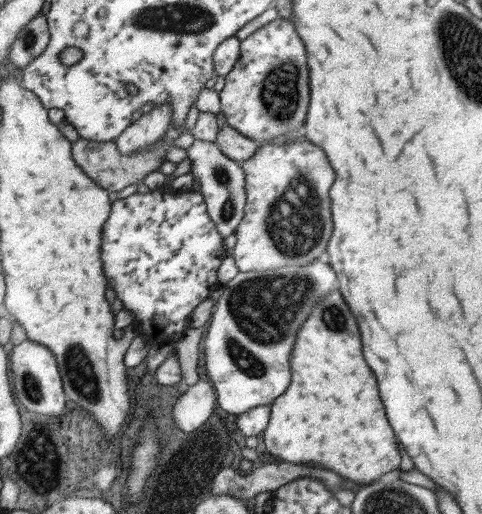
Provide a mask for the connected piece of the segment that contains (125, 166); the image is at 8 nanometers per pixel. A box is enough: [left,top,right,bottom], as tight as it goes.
[73,124,187,191]

